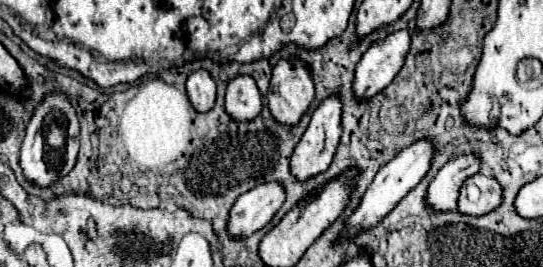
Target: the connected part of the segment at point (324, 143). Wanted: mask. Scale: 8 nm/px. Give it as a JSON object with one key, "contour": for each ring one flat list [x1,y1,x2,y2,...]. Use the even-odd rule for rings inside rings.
{"contour":[[333,94,325,100,321,100,321,104,311,114,311,122,309,122,305,134,301,136,301,140,293,152,293,158,291,158,293,176,299,180,307,180,307,178,327,170,333,156,335,156,339,138,341,138,341,96]]}

